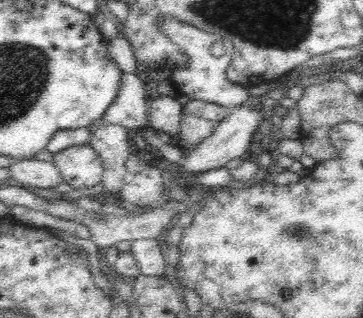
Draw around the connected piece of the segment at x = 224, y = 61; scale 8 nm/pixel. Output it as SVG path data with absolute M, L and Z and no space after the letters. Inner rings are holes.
M170 16L161 19L160 24L161 33L174 45L177 45L182 54L188 56L187 66L176 66L172 70L170 79L184 95L189 97L189 100L208 102L223 107L239 106L240 104L248 104L251 101L247 87L235 85L227 80L226 70L231 62L234 49L230 40L220 38L217 34L213 34L208 30L197 28L176 18L170 18ZM220 40L224 46L224 54L217 57L211 53L211 45Z

